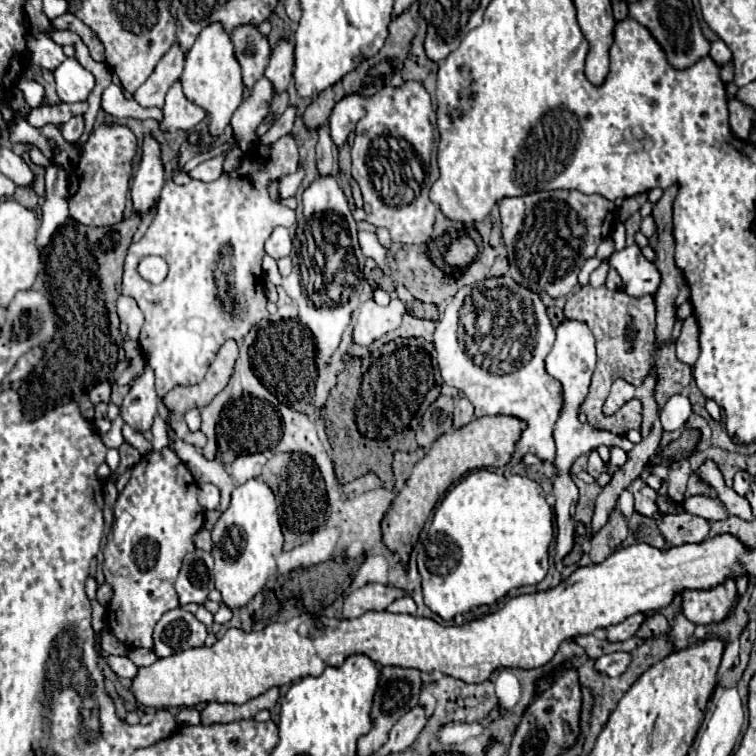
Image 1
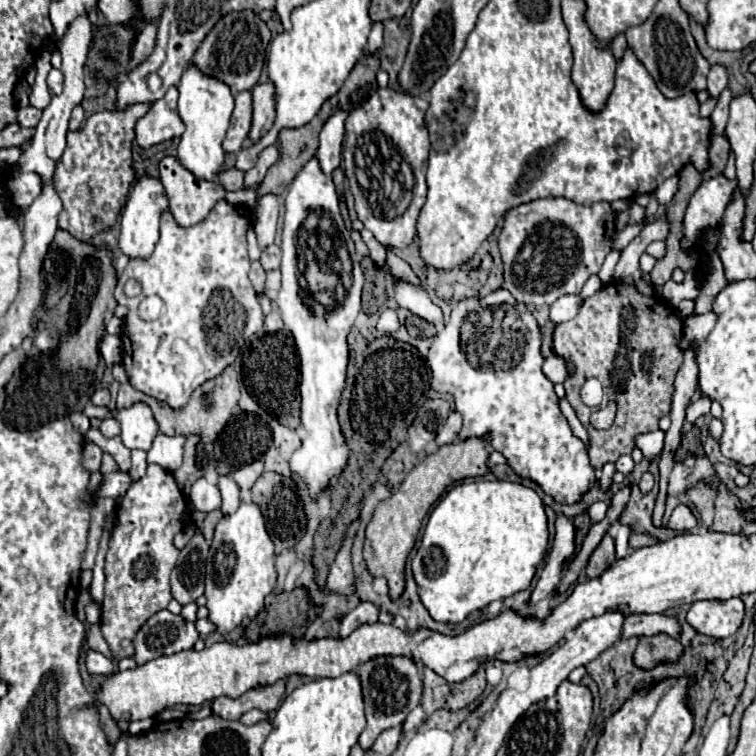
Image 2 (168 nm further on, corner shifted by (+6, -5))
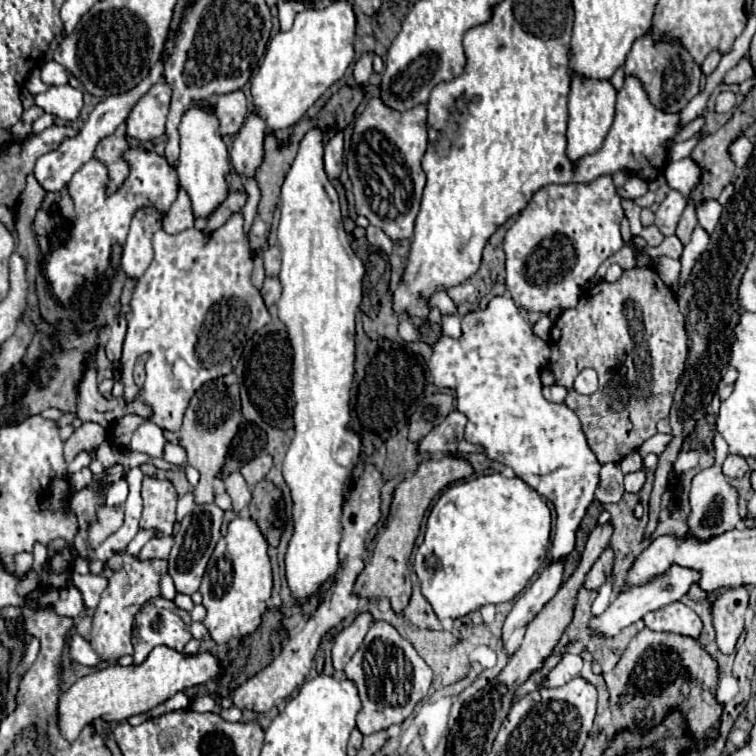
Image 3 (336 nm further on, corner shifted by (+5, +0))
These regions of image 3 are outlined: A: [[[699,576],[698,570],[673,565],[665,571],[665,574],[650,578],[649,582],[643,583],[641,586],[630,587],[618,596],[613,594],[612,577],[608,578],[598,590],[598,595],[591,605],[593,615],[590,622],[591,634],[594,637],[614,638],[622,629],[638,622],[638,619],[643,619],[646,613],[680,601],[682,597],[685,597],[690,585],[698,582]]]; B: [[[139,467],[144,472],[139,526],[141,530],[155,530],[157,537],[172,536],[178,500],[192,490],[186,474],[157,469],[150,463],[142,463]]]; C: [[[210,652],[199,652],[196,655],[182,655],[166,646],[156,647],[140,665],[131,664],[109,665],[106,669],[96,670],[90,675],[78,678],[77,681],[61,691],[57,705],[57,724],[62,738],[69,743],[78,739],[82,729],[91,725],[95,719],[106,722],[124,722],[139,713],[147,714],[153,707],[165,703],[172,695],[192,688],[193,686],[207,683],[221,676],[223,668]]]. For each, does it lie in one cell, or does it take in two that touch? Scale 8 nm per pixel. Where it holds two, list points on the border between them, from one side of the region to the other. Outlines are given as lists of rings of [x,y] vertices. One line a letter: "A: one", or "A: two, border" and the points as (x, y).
A: two, border (613, 594), (605, 610), (593, 616)
B: two, border (144, 476), (149, 475), (168, 480), (179, 497)
C: one

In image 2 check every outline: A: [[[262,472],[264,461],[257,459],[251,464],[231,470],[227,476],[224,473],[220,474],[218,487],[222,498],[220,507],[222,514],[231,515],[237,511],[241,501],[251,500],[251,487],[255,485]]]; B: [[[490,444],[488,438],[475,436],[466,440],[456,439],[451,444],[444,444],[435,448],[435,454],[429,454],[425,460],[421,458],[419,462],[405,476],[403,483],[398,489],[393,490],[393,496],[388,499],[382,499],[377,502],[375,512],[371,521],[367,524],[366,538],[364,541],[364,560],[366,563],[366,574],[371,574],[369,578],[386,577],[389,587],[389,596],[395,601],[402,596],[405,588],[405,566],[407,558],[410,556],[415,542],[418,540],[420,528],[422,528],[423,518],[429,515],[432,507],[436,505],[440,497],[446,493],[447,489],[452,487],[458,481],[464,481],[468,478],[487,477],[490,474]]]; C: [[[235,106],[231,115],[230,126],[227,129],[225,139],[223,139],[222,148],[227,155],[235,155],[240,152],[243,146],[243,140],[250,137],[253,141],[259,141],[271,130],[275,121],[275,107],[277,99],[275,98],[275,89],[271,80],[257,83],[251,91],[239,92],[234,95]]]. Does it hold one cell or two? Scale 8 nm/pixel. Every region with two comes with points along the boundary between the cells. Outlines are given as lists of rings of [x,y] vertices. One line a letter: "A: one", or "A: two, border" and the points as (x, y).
A: two, border (230, 473), (239, 488), (239, 496), (242, 500)
B: one
C: two, border (250, 91), (252, 96), (252, 117), (248, 136)

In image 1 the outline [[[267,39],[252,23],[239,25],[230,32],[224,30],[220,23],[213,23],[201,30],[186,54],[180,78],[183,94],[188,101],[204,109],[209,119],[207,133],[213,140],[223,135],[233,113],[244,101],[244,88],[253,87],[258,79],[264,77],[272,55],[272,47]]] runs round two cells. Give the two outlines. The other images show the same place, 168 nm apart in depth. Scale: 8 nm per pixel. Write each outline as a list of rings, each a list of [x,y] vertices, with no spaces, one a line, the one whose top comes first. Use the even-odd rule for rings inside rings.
[[[220,23],[205,27],[191,49],[186,54],[184,69],[180,83],[183,94],[195,106],[204,109],[209,125],[207,133],[213,140],[223,135],[225,127],[229,125],[233,113],[239,104],[244,101],[244,85],[242,83],[241,66],[235,58],[234,48],[231,43],[231,34],[224,30]]]
[[[252,23],[239,25],[230,34],[235,58],[241,66],[244,88],[253,87],[258,79],[264,77],[272,47],[267,36]]]

